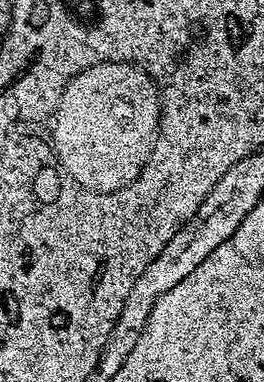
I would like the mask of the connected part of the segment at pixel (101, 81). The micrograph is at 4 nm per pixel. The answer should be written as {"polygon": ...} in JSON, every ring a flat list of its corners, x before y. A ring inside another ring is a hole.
{"polygon":[[128,61,96,67,78,77,70,85,65,118,56,127,56,143,60,157,68,169,58,169,65,177,78,177,82,183,98,189,120,191,140,175,148,163,158,138,158,121,162,117,162,102,154,78]]}

